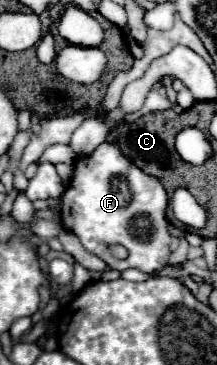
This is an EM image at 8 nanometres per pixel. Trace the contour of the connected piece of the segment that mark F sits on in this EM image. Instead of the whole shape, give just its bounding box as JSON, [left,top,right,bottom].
[61,143,171,275]

